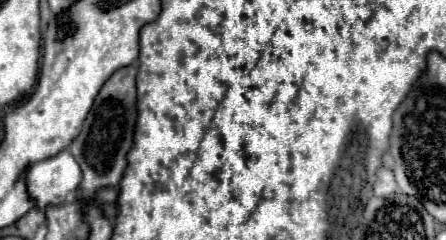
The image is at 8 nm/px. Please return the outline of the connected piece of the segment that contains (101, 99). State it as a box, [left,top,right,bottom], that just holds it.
[70,64,138,200]

